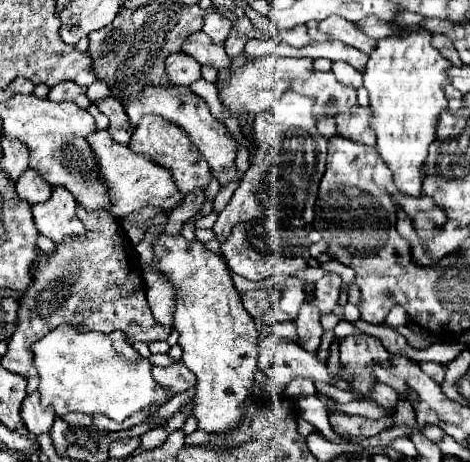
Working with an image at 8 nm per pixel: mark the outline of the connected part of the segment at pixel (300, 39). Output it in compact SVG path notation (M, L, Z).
M298 25L291 30L280 31L280 37L282 41L288 43L289 45L295 48L301 48L306 46L308 42L310 42L310 40L308 40L306 37L306 32L306 25Z

